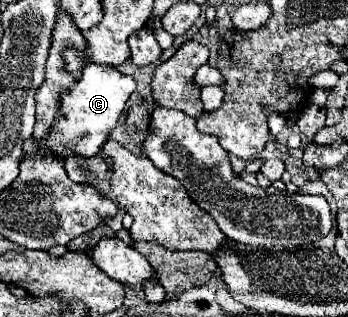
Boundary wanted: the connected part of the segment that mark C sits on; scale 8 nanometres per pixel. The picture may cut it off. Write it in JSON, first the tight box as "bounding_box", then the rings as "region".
{"bounding_box":[49,64,137,156],"region":[[[87,64],[83,76],[71,90],[61,92],[61,116],[57,118],[55,130],[49,134],[49,148],[61,156],[95,156],[101,150],[101,144],[109,138],[115,128],[129,94],[137,88],[137,82],[131,76],[121,74],[113,66]]]}

